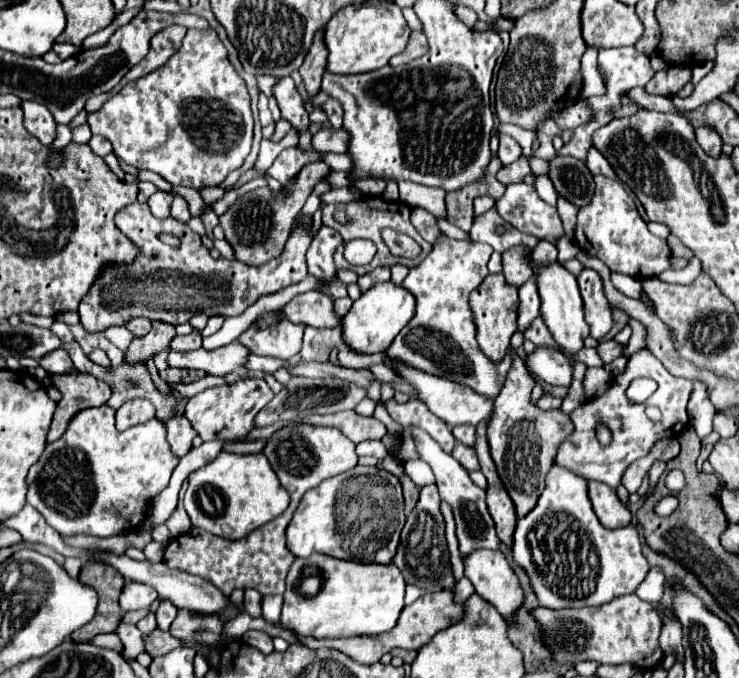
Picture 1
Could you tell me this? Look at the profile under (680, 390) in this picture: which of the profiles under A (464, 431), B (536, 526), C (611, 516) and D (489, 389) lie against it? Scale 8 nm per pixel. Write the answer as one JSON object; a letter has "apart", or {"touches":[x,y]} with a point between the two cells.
{"A":"apart","B":{"touches":[572,471]},"C":{"touches":[604,483]},"D":"apart"}

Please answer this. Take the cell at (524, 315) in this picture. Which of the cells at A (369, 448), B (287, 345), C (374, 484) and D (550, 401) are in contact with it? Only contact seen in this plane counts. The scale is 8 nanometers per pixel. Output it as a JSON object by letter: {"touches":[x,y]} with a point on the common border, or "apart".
{"A":"apart","B":"apart","C":"apart","D":"apart"}

